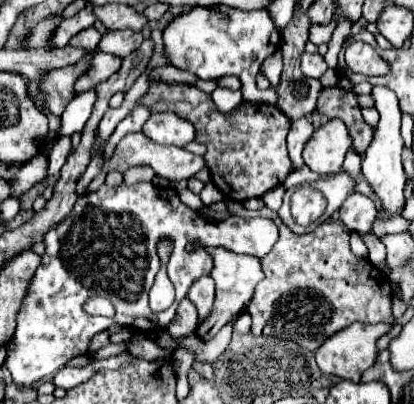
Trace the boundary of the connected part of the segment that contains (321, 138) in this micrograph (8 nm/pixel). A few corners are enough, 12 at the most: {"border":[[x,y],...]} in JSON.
{"border":[[342,120],[324,122],[304,148],[304,164],[338,174],[352,146]]}

